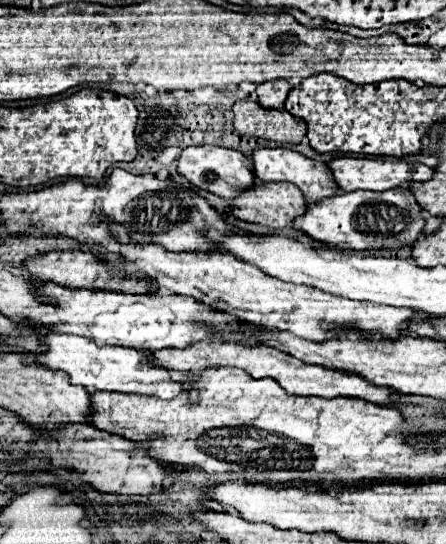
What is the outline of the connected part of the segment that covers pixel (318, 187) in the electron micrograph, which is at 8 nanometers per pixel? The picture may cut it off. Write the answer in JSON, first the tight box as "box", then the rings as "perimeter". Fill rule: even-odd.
{"box":[252,147,338,201],"perimeter":[[[256,147],[252,151],[252,165],[254,165],[254,175],[260,181],[290,181],[294,183],[306,199],[320,201],[324,197],[332,197],[338,193],[336,181],[332,179],[332,171],[328,171],[328,165],[322,161],[314,161],[304,157],[298,151],[284,149],[284,147]]]}

